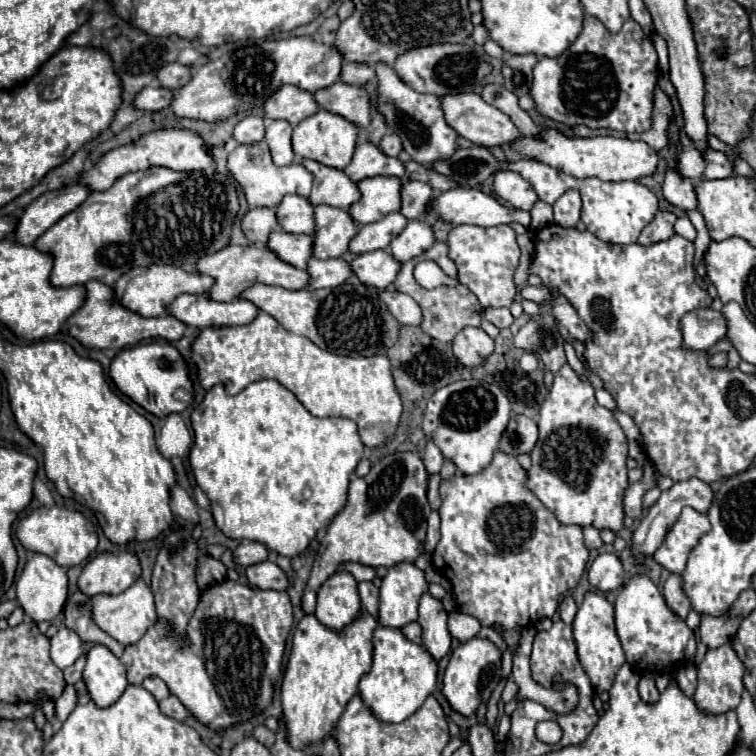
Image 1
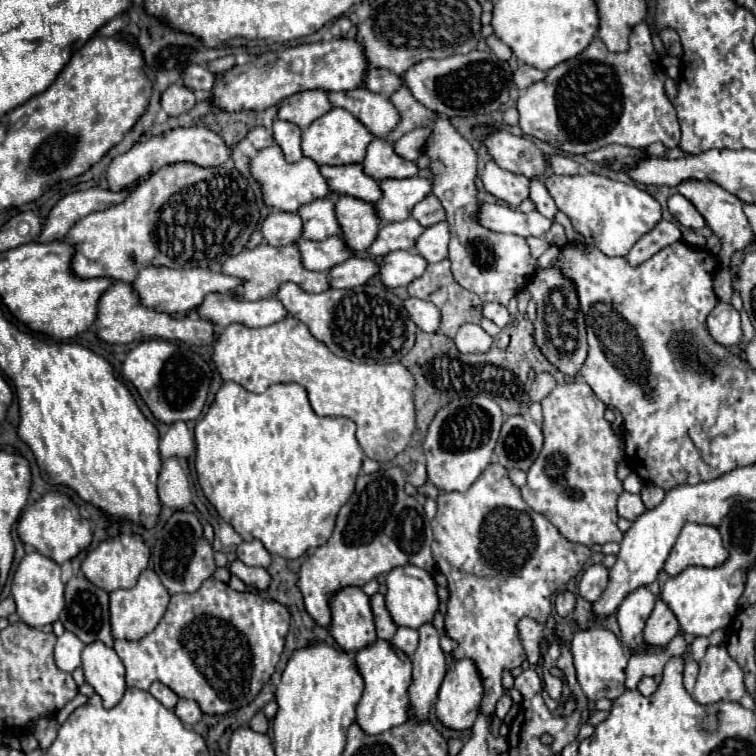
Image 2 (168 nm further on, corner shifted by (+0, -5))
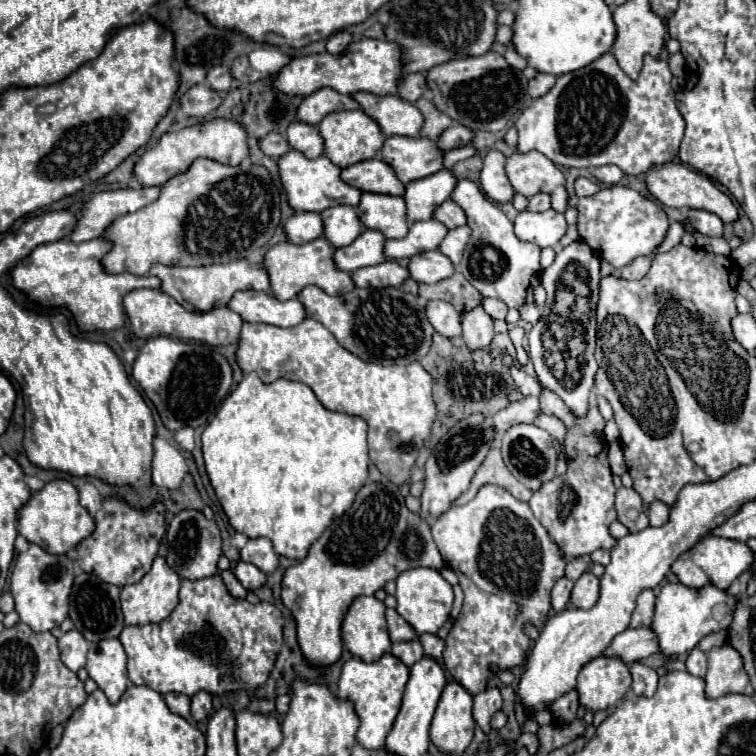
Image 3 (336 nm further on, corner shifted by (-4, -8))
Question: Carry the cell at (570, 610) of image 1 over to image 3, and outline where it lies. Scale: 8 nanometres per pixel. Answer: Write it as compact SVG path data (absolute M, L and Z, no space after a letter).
M562 577L562 579L556 581L556 585L554 585L554 589L552 589L552 607L554 607L556 611L562 611L562 609L568 605L572 587L574 587L574 583L572 583L570 579L566 579L566 577Z

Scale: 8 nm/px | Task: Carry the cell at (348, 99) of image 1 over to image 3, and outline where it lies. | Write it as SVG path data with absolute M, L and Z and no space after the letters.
M354 93L362 111L368 113L384 131L384 135L404 135L418 137L424 125L424 117L414 103L404 101L400 95L372 95Z

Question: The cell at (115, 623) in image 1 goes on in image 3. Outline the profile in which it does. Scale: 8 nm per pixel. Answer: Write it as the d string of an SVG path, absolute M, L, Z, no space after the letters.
M156 557L152 569L138 583L122 587L120 599L122 599L124 623L126 625L144 625L144 623L164 621L180 603L178 589L180 589L180 577L176 577L176 571L164 561L164 557Z

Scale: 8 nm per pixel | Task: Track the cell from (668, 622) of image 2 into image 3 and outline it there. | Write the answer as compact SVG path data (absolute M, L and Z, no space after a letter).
M640 627L640 629L626 629L624 633L616 635L612 645L608 645L608 649L602 655L616 657L628 665L646 659L652 653L658 653L656 635L650 627Z

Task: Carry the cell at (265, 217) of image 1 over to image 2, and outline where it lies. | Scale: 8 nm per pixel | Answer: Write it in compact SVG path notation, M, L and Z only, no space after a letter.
M270 212L262 222L262 236L270 246L294 244L302 236L302 220L292 212Z

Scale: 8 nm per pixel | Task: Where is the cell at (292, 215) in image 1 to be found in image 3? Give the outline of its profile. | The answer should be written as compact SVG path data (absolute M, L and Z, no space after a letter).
M336 205L332 209L322 211L320 215L324 219L324 237L334 247L350 245L364 229L356 209L350 205Z

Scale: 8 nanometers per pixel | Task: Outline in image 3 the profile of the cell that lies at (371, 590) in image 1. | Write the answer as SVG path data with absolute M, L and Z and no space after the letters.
M386 609L386 621L388 621L388 633L392 643L396 641L416 641L418 633L412 629L412 625L408 625L408 621L404 621L396 609Z

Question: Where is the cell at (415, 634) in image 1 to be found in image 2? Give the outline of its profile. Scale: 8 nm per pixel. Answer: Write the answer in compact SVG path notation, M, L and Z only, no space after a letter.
M400 626L400 628L396 630L394 638L392 638L392 644L394 644L396 648L400 648L402 652L406 652L406 654L412 658L412 654L416 652L416 646L418 646L418 632L412 630L412 628Z

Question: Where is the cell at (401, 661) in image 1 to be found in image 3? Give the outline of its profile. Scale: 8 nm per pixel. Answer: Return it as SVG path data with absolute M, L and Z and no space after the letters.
M390 653L382 655L378 661L372 661L372 663L366 663L358 657L352 657L350 661L344 663L336 697L350 701L354 705L354 711L360 719L356 741L364 749L382 749L384 747L386 735L392 729L392 723L400 711L400 701L402 701L404 687L408 683L408 675L410 675L410 669Z

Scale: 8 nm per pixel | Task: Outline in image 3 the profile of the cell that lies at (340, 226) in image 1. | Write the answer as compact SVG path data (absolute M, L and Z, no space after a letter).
M362 193L358 205L360 221L368 229L376 229L386 235L386 239L400 239L408 233L406 205L404 197L392 197L384 193Z

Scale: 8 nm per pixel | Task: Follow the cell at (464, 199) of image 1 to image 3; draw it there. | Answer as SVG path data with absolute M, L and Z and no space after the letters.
M548 209L544 213L522 211L514 221L514 233L522 241L536 243L538 247L554 247L566 235L568 223L562 213Z

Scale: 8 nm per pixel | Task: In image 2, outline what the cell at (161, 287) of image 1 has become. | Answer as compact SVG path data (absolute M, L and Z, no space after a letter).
M148 266L144 268L136 280L132 282L132 288L136 290L140 304L148 310L160 310L162 314L172 314L172 318L184 318L190 310L194 310L202 298L210 292L230 292L240 286L240 280L234 276L226 276L222 272L210 272L202 268L190 268L190 270L172 270L164 266Z

